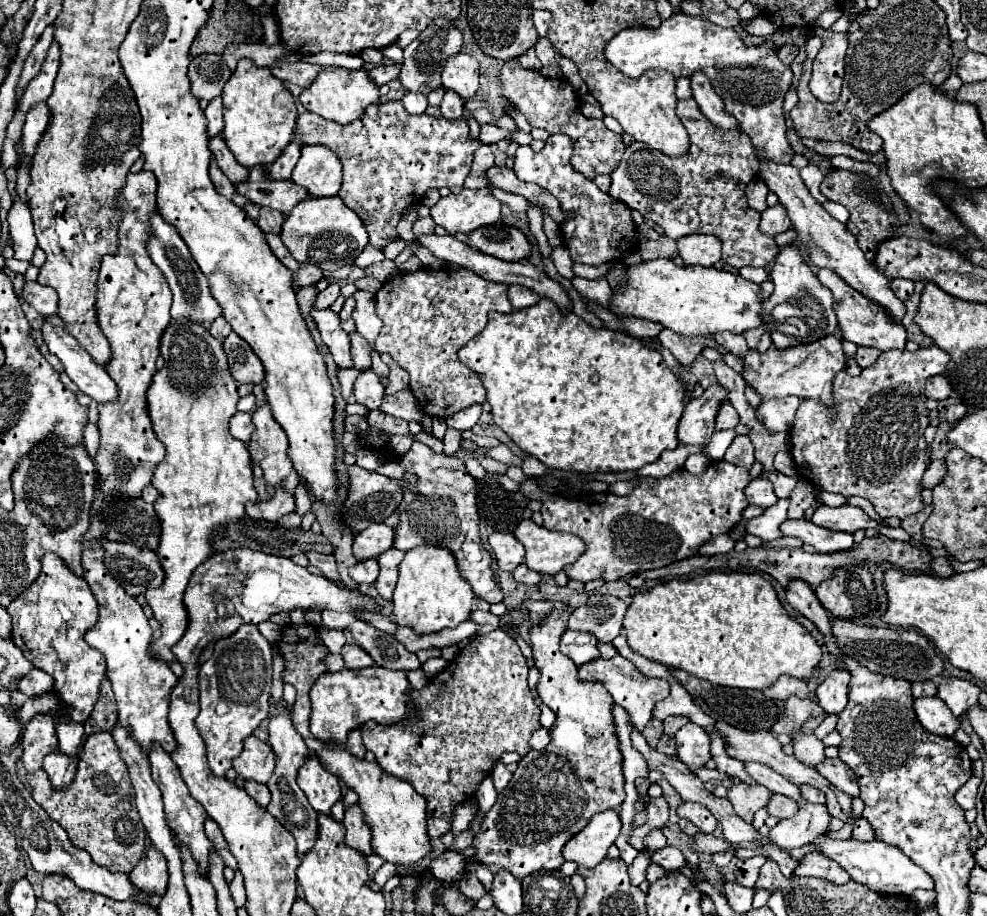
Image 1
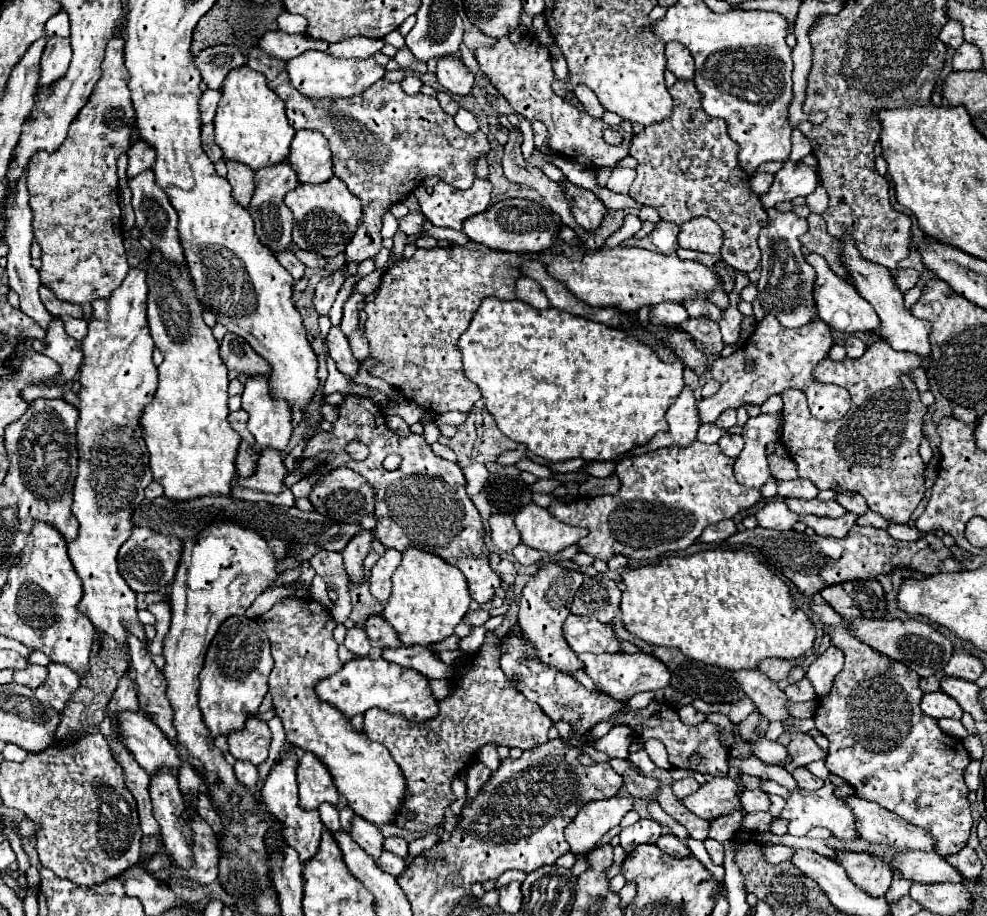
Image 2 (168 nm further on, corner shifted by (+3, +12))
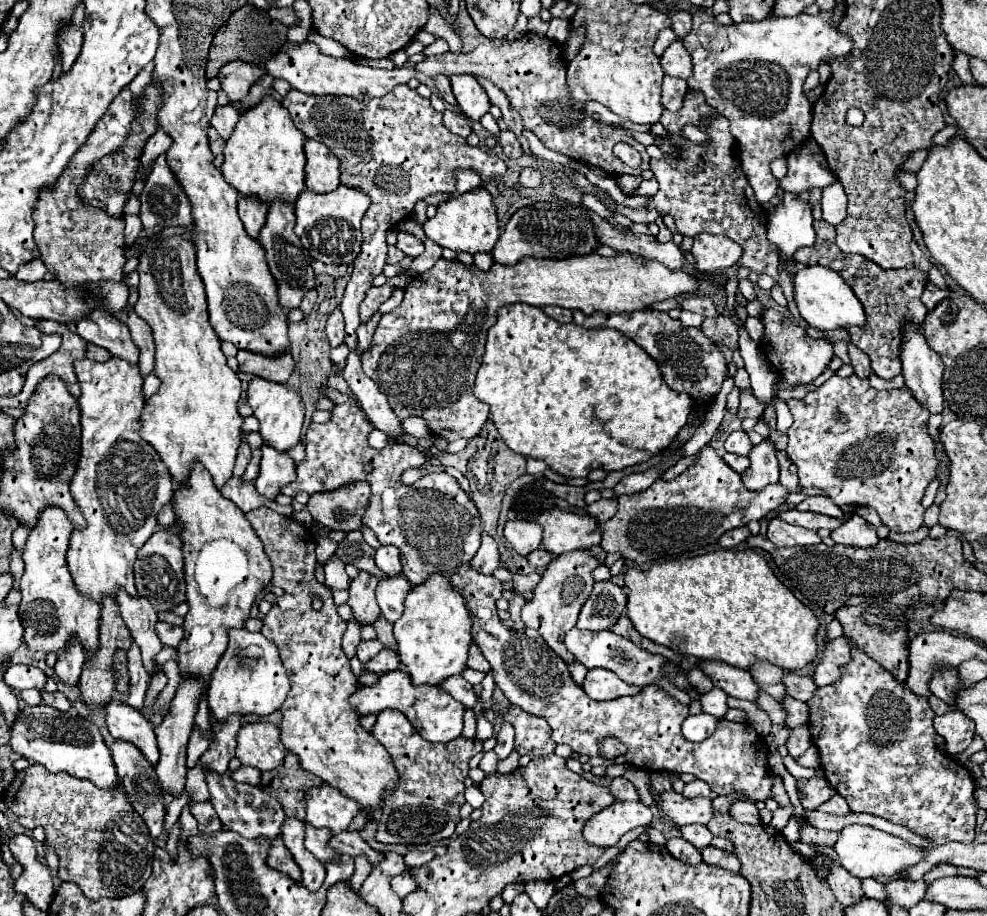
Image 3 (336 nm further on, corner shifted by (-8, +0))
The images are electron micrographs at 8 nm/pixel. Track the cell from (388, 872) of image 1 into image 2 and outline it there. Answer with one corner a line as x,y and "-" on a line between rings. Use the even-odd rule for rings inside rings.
383,852
383,854
379,856
377,864
379,864
381,870
385,870
385,872
389,872
389,874
393,874
393,876
397,876
399,872
405,870
405,860
399,858
399,856
395,856
395,854
391,854
391,852

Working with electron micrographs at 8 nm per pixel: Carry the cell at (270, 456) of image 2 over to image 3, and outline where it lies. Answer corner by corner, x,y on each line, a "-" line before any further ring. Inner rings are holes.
264,442
260,474
254,482
258,494
266,498
276,498
280,494
280,488
294,482
294,478
296,478
294,460
288,454
282,454

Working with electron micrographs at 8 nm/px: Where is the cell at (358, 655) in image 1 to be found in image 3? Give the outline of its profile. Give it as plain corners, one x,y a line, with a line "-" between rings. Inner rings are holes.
362,640
358,644
358,660
362,664
366,664
368,660
372,660
380,650
384,648
384,644
380,640

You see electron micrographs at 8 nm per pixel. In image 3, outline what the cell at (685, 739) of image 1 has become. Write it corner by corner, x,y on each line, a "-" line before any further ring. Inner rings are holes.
700,712
696,716
688,716
682,722
682,736
688,738
690,742
700,742
714,732
716,724
718,724
718,718
704,714
704,712

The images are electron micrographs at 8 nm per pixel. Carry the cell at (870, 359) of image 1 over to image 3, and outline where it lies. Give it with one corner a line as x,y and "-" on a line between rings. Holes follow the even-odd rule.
848,344
848,354
850,354
850,364
854,368
854,374
860,378
868,378
872,368
870,368
870,358
858,350
854,344

